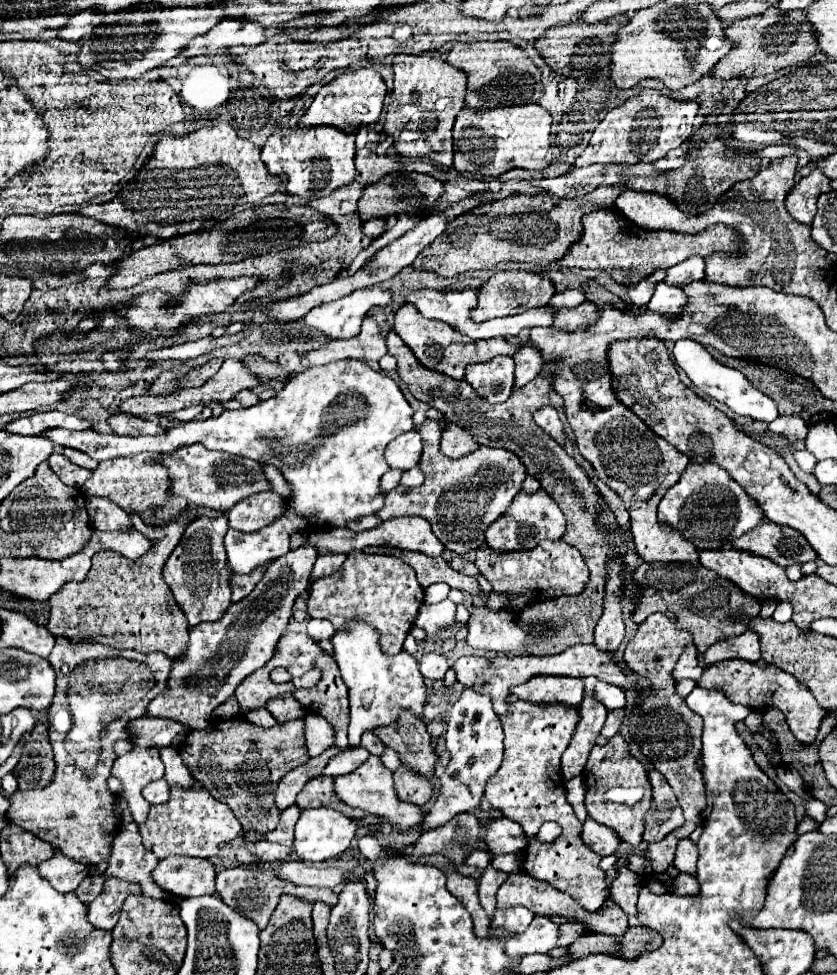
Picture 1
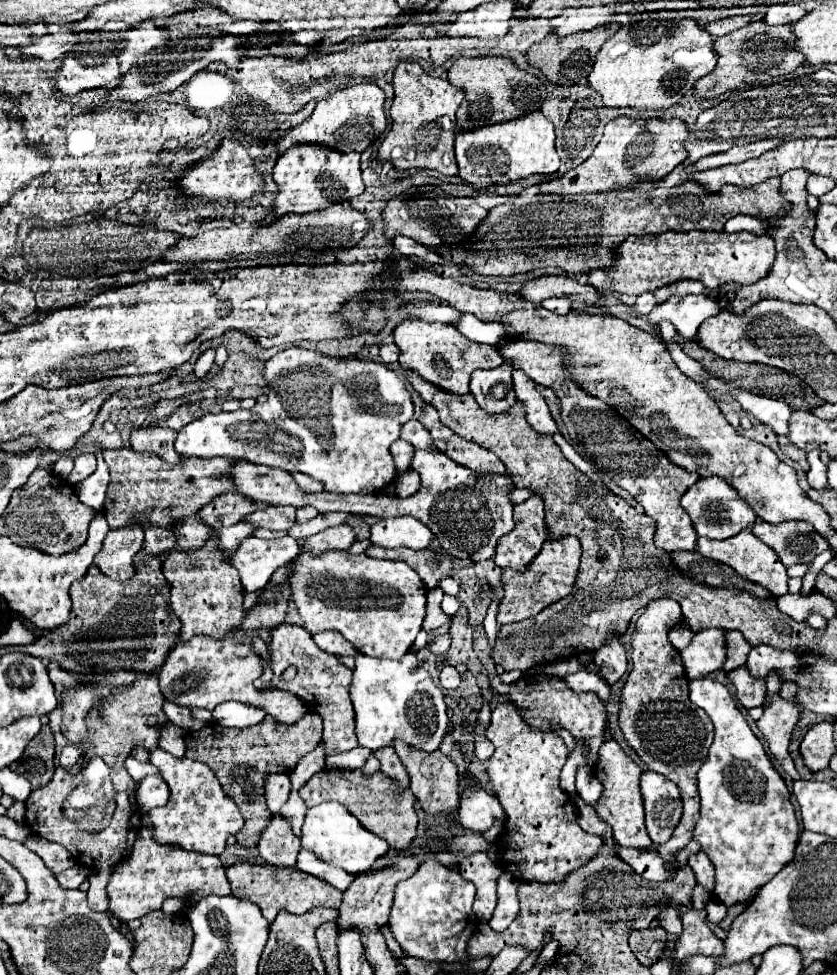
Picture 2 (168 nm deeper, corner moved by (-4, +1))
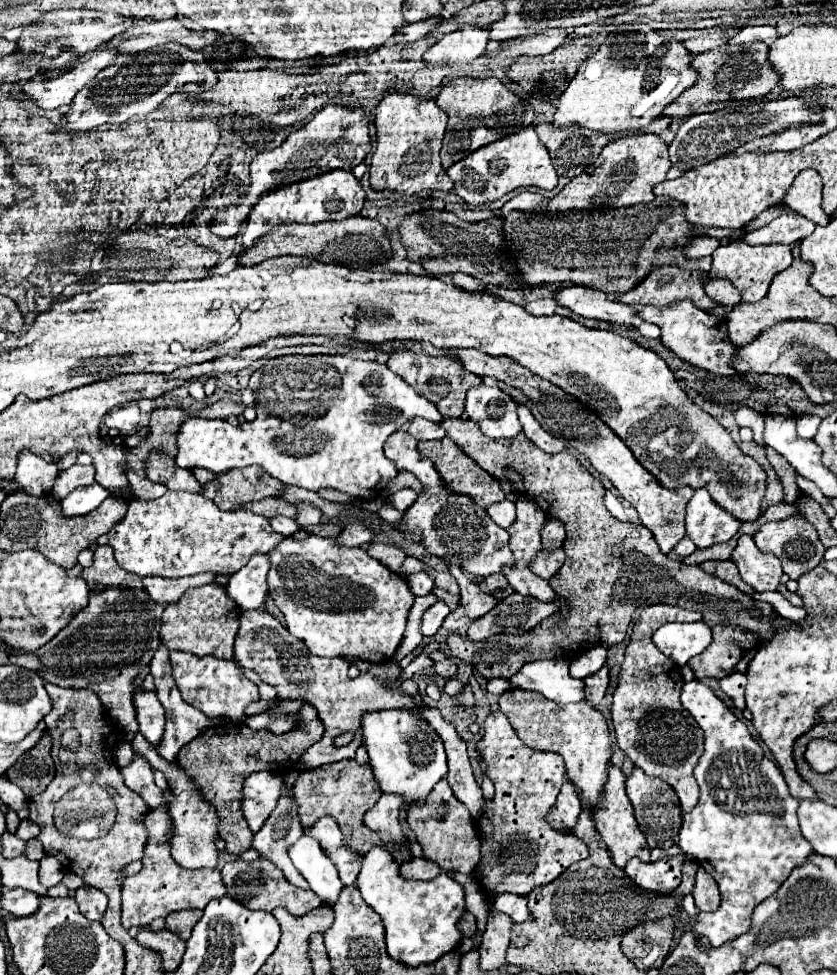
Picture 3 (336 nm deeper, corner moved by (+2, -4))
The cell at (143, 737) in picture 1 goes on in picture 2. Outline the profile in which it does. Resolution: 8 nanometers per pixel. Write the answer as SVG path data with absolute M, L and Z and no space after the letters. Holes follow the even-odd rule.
M128 757L124 765L126 765L126 771L130 773L130 777L134 781L140 781L142 777L146 777L150 773L156 773L156 767L152 763L142 763L142 761L136 761L134 757Z

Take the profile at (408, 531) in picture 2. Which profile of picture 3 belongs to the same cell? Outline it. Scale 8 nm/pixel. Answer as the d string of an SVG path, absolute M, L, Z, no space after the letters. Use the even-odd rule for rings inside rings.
M408 556L406 560L404 560L404 566L402 566L404 570L400 572L402 576L408 576L408 574L416 574L416 572L430 572L430 568L428 568L428 564L424 564L422 560L418 560L418 558L414 558L414 556Z

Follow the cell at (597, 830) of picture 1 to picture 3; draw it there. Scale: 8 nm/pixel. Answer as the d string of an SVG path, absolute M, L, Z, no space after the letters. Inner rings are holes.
M680 852L676 856L664 856L656 862L642 862L638 858L632 858L624 872L632 878L636 886L642 886L644 890L668 894L670 890L678 888L680 874L684 866L686 854Z

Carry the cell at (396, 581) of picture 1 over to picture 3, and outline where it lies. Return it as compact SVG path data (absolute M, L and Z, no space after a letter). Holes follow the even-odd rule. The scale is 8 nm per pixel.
M308 536L304 542L284 540L282 544L278 544L270 552L270 564L272 564L272 568L268 572L268 594L276 602L280 612L284 614L290 634L296 636L298 640L302 640L312 654L316 654L316 656L352 656L352 658L360 658L360 660L366 660L366 662L378 662L378 664L384 662L384 660L390 660L396 654L396 648L402 642L406 620L408 620L408 614L410 614L410 608L412 608L412 602L414 602L414 594L412 594L408 582L400 574L394 574L392 570L382 566L378 560L370 558L366 554L366 550L362 550L362 548L344 548L344 546L338 546L334 542L334 538L320 538L320 536Z

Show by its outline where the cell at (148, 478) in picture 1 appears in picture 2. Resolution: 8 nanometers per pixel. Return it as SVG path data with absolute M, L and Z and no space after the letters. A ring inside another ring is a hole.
M106 449L102 457L110 469L110 487L104 503L104 517L108 527L120 529L134 513L148 513L150 523L143 526L146 541L142 547L146 557L172 551L176 545L173 526L176 521L200 511L214 497L234 491L230 469L236 465L236 459L214 457L204 461L200 457L192 457L184 459L184 465L170 467L166 461L152 457L152 453L136 453L132 449Z

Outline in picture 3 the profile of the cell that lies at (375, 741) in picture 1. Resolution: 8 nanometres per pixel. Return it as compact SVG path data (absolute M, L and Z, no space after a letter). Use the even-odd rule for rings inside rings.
M382 794L380 800L376 802L376 806L372 806L366 812L364 824L378 832L384 840L400 840L402 838L402 828L398 822L400 810L402 810L404 802L402 798L398 798L398 794Z

